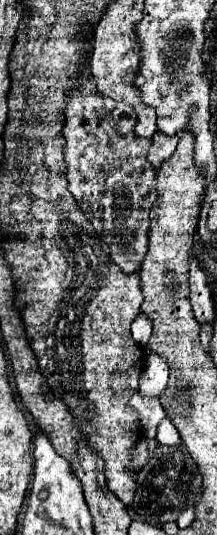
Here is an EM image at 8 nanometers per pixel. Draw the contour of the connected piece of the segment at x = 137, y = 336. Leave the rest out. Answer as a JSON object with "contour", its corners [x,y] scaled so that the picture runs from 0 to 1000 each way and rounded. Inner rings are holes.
{"contour":[[[650,585],[622,593],[622,600],[604,604],[604,626],[641,645],[677,645],[687,630],[696,630],[696,596]]]}

